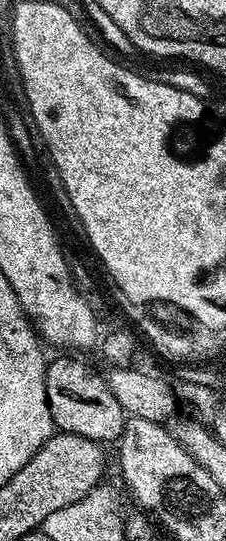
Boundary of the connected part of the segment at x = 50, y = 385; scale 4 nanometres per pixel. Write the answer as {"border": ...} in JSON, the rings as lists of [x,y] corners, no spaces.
{"border":[[[50,358],[45,369],[45,388],[54,428],[66,435],[87,437],[102,445],[120,440],[127,416],[115,399],[115,393],[111,393],[108,378],[80,363],[77,360],[80,358],[65,358],[69,359]]]}

